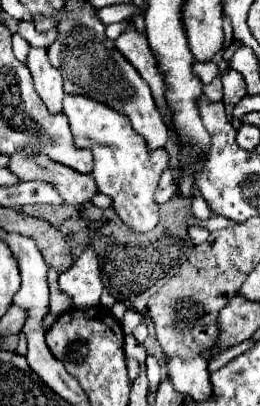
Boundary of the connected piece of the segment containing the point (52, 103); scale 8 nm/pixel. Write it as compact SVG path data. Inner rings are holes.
M30 48L26 66L30 68L36 92L44 100L48 110L52 110L52 114L62 112L62 98L66 96L62 88L62 74L48 62L46 50Z

